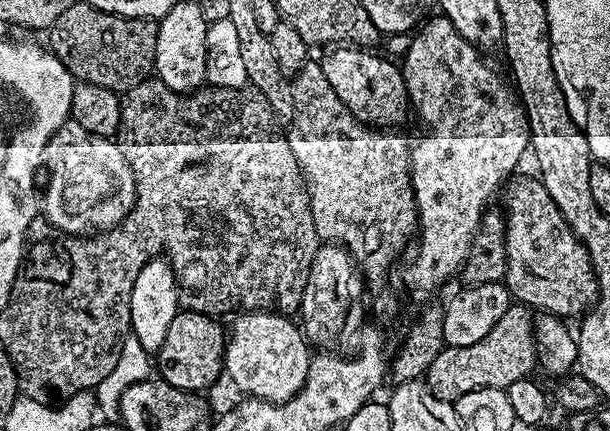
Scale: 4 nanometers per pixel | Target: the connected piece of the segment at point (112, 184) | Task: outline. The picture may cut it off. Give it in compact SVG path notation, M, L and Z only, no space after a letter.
M67 119L46 144L50 182L44 193L44 217L62 235L85 237L105 233L120 224L134 207L136 183L132 167L117 140L84 131L80 123Z

